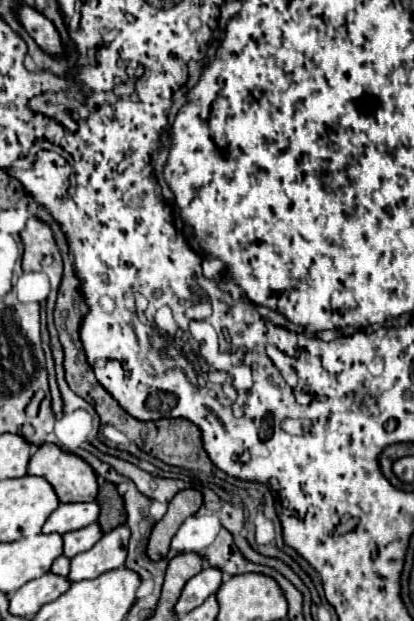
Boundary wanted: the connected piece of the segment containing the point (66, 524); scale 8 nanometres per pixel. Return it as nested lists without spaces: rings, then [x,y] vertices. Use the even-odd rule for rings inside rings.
[[[88,502],[88,504],[60,504],[46,524],[42,526],[44,534],[66,534],[80,530],[84,526],[90,526],[92,522],[98,520],[98,504]]]

